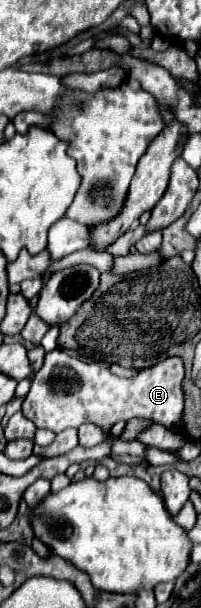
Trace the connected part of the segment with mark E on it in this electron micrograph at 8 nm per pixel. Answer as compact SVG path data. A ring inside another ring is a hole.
M66 351L46 353L44 367L34 375L32 389L22 403L22 413L42 429L60 433L68 427L80 427L82 423L94 423L104 433L110 433L114 423L138 419L150 419L164 425L170 431L182 429L182 379L184 365L180 357L168 357L166 361L138 371L136 377L116 377L102 363L84 363L70 357ZM78 375L78 383L76 383Z

